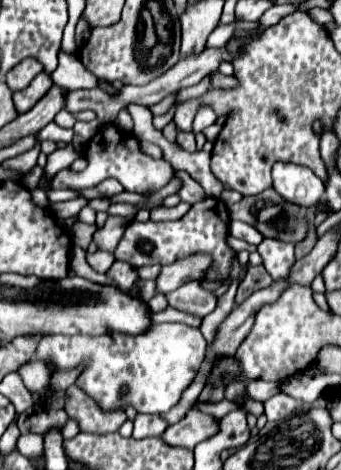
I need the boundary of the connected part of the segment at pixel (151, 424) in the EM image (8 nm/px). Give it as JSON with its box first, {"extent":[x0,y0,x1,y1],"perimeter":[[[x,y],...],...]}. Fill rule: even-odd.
{"extent":[133,415,167,439],"perimeter":[[[137,415],[133,437],[145,439],[145,437],[159,437],[167,429],[167,421],[159,415]]]}

